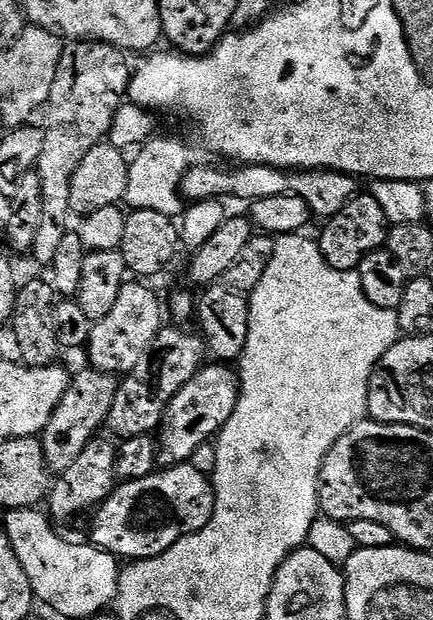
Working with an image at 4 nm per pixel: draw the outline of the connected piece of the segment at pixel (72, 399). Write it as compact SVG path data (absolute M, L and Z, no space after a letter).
M94 368L86 369L81 371L78 377L74 377L67 393L58 401L58 408L50 425L41 435L47 465L55 472L67 470L73 464L73 460L77 460L77 456L85 452L92 438L102 431L99 429L105 426L111 417L113 400L120 383L110 374L100 374Z

